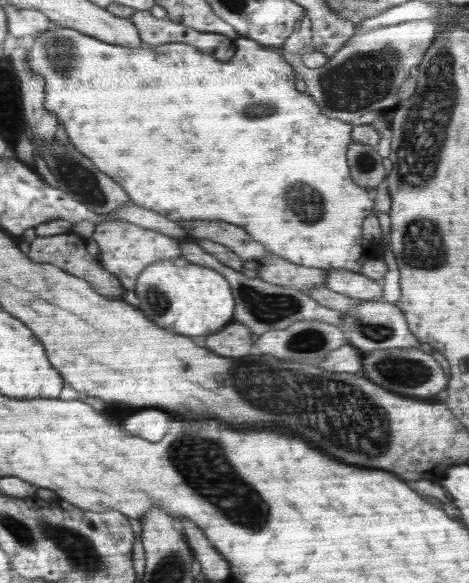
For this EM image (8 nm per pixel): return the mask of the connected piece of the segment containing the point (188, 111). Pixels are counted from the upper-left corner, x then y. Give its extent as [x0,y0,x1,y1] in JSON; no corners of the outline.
[29,23,375,273]

